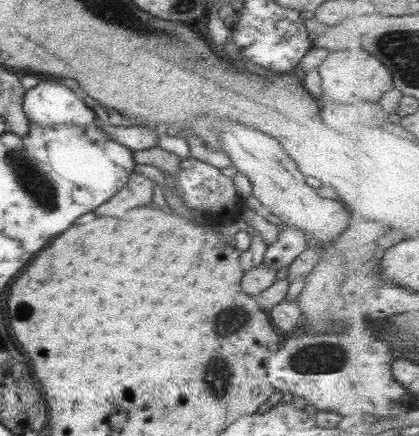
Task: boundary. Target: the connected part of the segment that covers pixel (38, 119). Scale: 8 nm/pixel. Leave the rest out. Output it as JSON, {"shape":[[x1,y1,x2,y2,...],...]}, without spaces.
{"shape":[[63,80,41,81,24,94,23,110,31,124,40,126,56,126,56,124,72,124,84,126,96,123,95,111,88,107,83,100,76,97,74,91,67,87]]}

